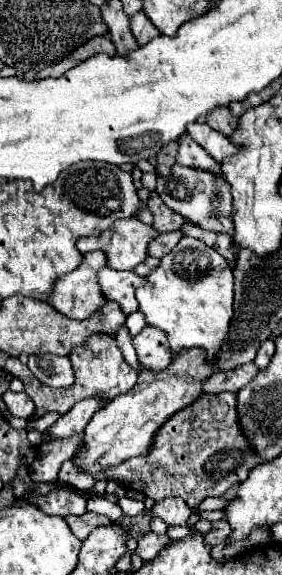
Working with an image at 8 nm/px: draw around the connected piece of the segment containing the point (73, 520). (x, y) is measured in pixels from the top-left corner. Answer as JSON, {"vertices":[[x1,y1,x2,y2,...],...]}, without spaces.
{"vertices":[[85,513,85,515,81,515,81,517,69,515,69,517,65,517,65,521,67,521,67,525,71,527,73,535,83,541,95,527,99,527,99,525,103,525,105,521,111,521,111,519,101,517,101,515,93,515,93,513]]}

